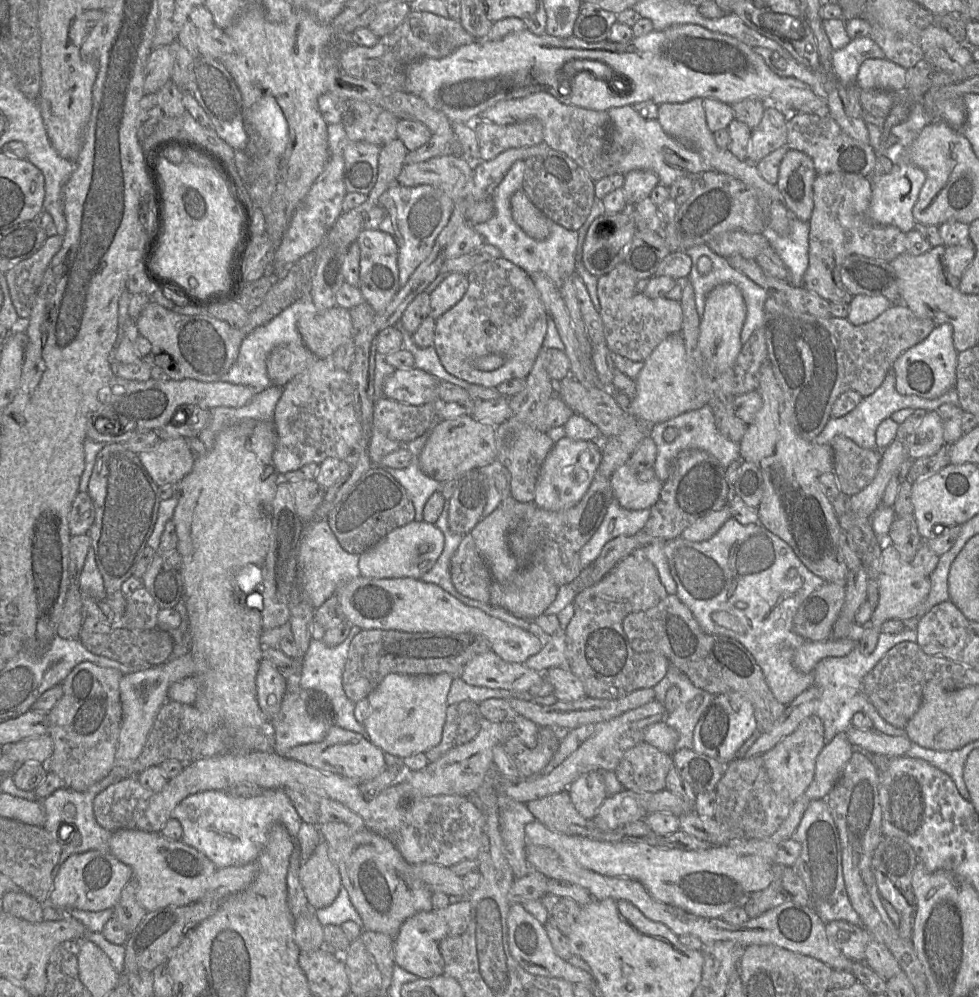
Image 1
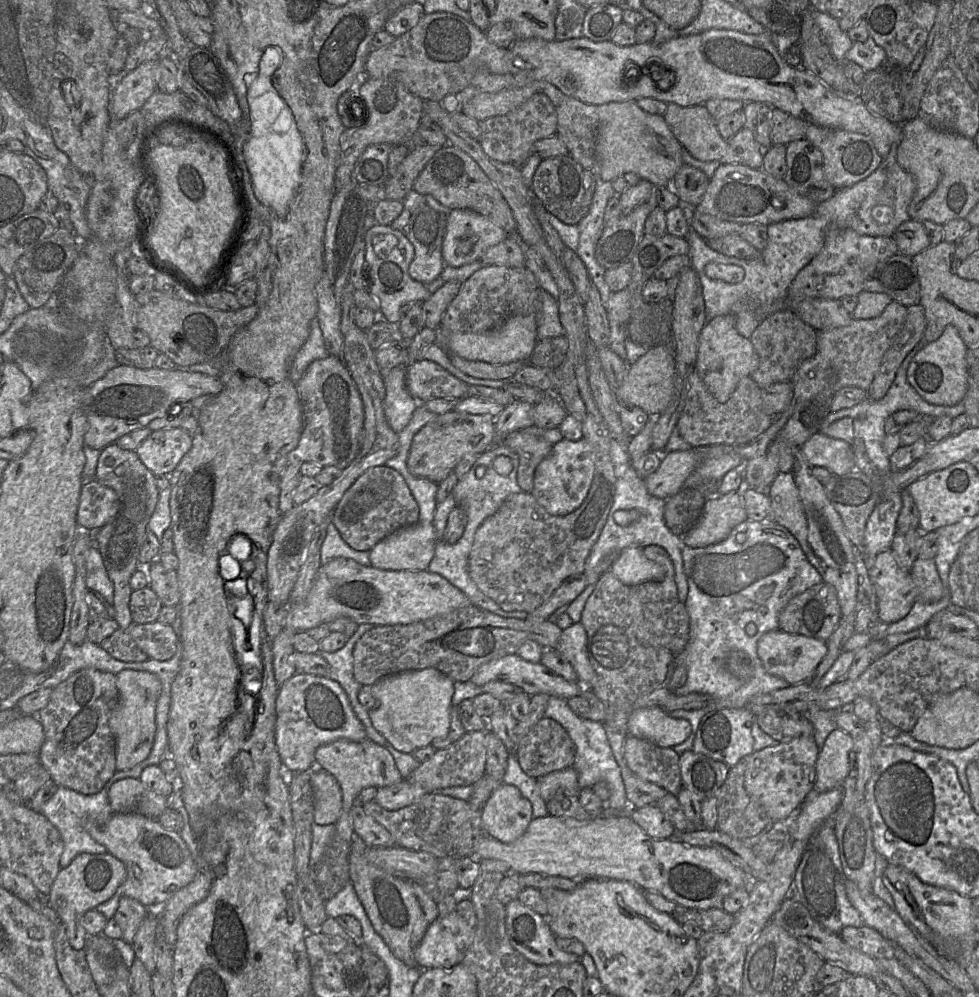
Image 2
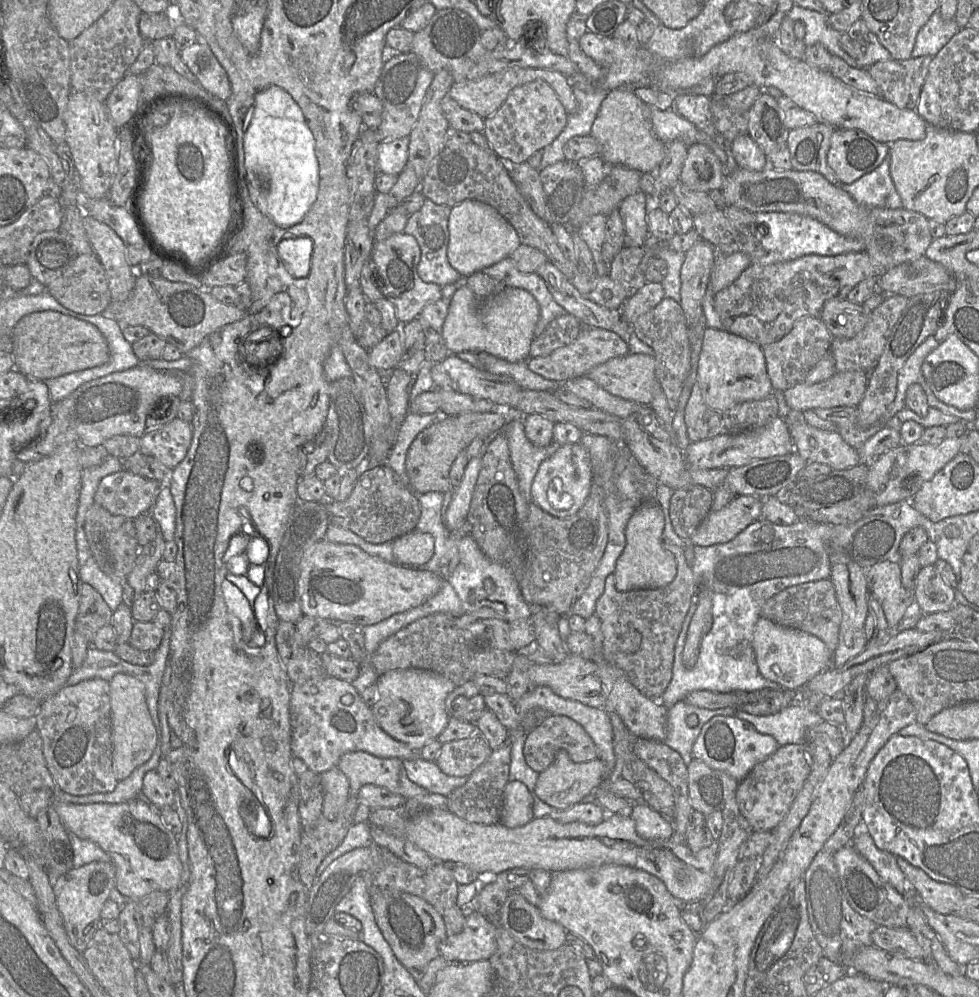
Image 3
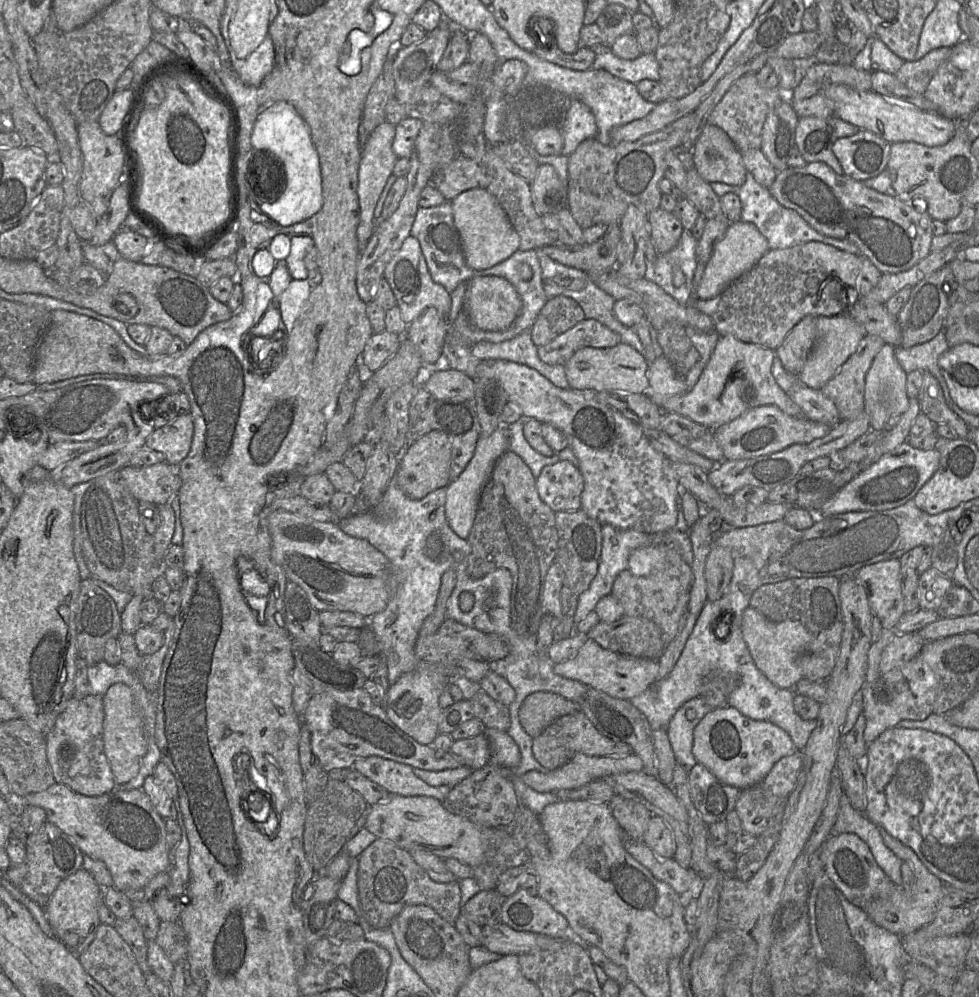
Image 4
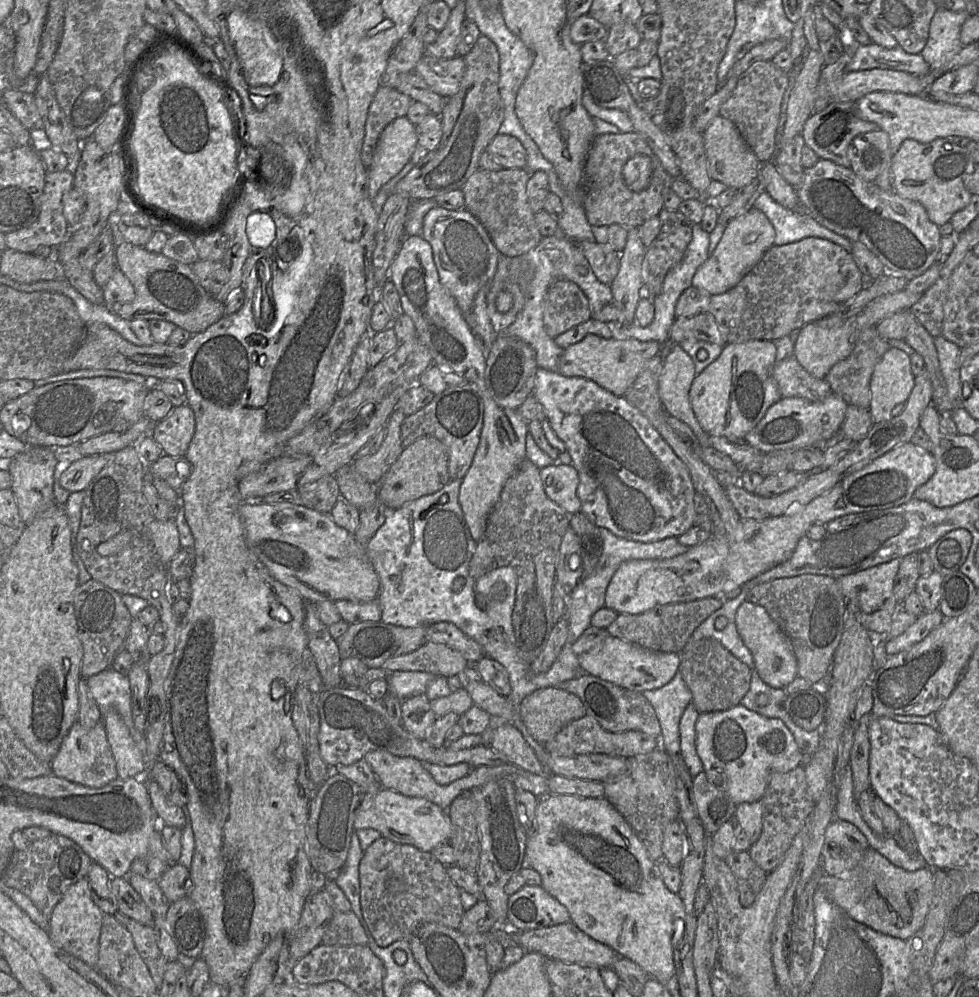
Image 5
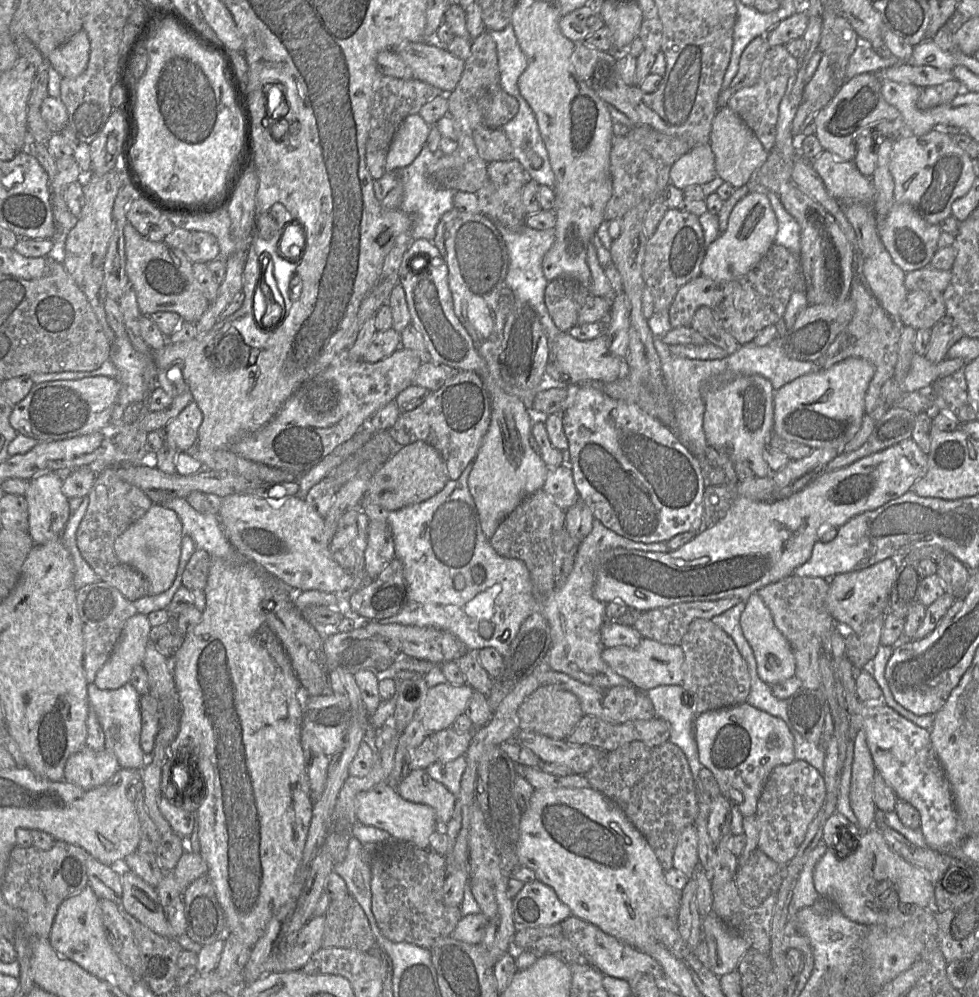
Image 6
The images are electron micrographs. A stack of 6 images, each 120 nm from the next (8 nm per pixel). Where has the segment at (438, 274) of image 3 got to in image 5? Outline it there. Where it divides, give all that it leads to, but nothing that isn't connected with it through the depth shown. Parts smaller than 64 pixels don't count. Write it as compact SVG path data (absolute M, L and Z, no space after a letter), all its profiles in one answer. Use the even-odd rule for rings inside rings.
M420 199L409 207L406 236L422 236L432 247L441 284L450 292L463 313L472 310L479 290L497 271L499 251L483 224L467 209L448 210L437 207L434 199Z

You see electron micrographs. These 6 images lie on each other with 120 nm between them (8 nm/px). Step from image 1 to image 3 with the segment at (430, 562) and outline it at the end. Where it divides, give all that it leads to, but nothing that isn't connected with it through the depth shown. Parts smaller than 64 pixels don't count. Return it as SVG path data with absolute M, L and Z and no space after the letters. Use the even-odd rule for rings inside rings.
M415 529L393 540L393 554L397 563L403 566L422 566L431 559L434 550L434 537Z

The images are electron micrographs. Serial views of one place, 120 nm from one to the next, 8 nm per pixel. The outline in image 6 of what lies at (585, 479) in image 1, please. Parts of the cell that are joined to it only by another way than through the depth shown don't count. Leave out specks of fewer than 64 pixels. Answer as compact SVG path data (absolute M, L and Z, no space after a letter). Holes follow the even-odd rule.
M568 466L548 468L542 489L563 511L570 508L579 498L572 471Z

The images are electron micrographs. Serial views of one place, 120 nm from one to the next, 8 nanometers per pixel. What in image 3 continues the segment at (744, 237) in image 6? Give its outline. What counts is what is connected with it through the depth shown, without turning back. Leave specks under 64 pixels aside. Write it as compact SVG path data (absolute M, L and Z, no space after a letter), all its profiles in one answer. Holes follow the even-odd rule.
M743 252L719 257L711 271L707 289L718 293L733 283L751 264L750 257Z

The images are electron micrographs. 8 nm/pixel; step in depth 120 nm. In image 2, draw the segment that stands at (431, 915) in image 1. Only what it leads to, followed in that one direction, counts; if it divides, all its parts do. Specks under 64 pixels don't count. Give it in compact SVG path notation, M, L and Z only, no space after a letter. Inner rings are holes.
M463 900L446 916L438 916L427 928L425 935L414 951L420 969L451 968L462 962L471 946L476 929L477 918L472 902Z

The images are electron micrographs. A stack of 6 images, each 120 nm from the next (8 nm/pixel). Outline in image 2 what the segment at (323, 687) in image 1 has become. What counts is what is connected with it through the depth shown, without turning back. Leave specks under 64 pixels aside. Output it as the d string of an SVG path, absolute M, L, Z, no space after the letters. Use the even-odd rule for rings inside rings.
M359 624L357 631L348 639L346 644L335 652L320 650L318 653L329 663L328 678L337 681L346 692L350 705L357 718L363 724L367 739L383 746L387 746L385 738L375 730L366 710L358 701L358 693L362 685L353 675L353 649L359 638L371 624Z

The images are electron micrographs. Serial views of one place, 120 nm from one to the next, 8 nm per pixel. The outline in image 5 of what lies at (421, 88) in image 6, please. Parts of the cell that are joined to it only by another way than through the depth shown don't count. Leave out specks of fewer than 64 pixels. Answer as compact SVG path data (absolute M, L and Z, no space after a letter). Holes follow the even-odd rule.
M380 85L369 106L361 158L368 169L383 130L396 118L406 116L414 101L396 88Z

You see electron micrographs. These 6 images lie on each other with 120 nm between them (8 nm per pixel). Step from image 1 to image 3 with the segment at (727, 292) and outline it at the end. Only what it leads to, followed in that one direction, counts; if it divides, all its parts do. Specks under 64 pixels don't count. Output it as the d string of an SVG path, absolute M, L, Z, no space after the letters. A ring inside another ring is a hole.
M711 327L704 331L697 382L707 406L718 411L728 410L742 402L762 400L774 391L762 348L727 330Z

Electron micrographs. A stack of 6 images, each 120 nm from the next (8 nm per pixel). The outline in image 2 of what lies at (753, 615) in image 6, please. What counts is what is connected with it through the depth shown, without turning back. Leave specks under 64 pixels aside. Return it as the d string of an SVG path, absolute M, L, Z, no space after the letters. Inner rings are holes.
M781 629L763 634L757 642L757 654L766 672L782 678L790 685L805 682L825 657L827 651L826 641L799 634L789 634Z

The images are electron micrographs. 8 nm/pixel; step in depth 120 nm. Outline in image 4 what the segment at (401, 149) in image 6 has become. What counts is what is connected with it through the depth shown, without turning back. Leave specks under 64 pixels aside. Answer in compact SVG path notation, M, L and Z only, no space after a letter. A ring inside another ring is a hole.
M384 121L369 136L362 147L362 158L358 176L357 194L359 200L359 224L357 227L357 240L360 254L366 249L374 231L374 211L378 200L387 184L389 177L393 174L394 166L398 160L392 149L395 137L396 125Z

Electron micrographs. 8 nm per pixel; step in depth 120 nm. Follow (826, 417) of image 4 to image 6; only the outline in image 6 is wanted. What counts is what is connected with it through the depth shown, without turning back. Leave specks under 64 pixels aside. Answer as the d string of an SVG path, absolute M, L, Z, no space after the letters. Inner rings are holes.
M775 337L765 346L757 346L753 342L741 345L734 354L727 355L721 360L690 360L670 355L669 360L663 360L662 378L664 377L668 390L676 399L673 430L696 457L704 458L708 448L703 430L705 390L716 385L726 384L738 377L752 375L764 377L772 384L774 390L778 390L794 379L818 369L817 363L814 361L790 358L783 349L781 337Z

